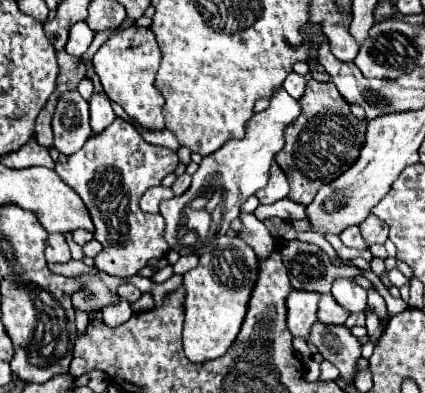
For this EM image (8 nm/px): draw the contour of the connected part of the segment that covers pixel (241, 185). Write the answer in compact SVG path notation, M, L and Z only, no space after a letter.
M280 87L280 91L276 91L276 95L272 95L270 99L270 107L262 113L256 113L248 125L246 125L246 137L244 139L232 139L228 141L222 149L218 149L214 155L208 155L202 159L200 169L192 175L192 185L190 189L180 195L174 197L170 201L160 203L160 215L166 221L166 241L170 245L170 249L174 251L182 251L180 245L180 235L178 235L178 227L180 227L180 219L184 217L184 209L188 207L188 203L206 193L222 193L222 229L220 235L224 235L230 229L230 221L236 219L240 215L240 207L242 203L254 195L258 189L266 187L268 179L270 179L270 165L274 163L276 153L284 147L284 129L300 115L300 103L296 99L292 99L284 87Z

